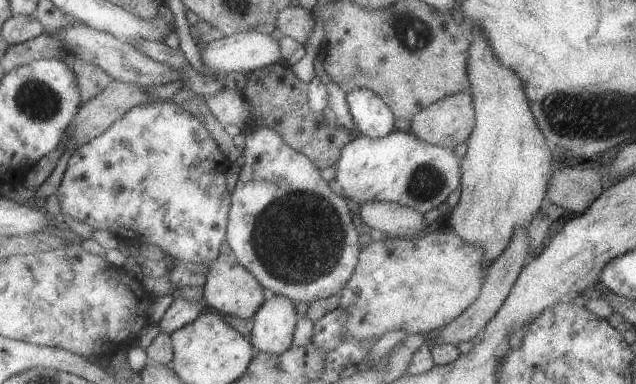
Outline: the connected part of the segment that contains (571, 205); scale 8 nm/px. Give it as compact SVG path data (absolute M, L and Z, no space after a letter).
M556 166L546 182L549 204L568 210L568 215L582 213L599 195L604 180L595 170Z

